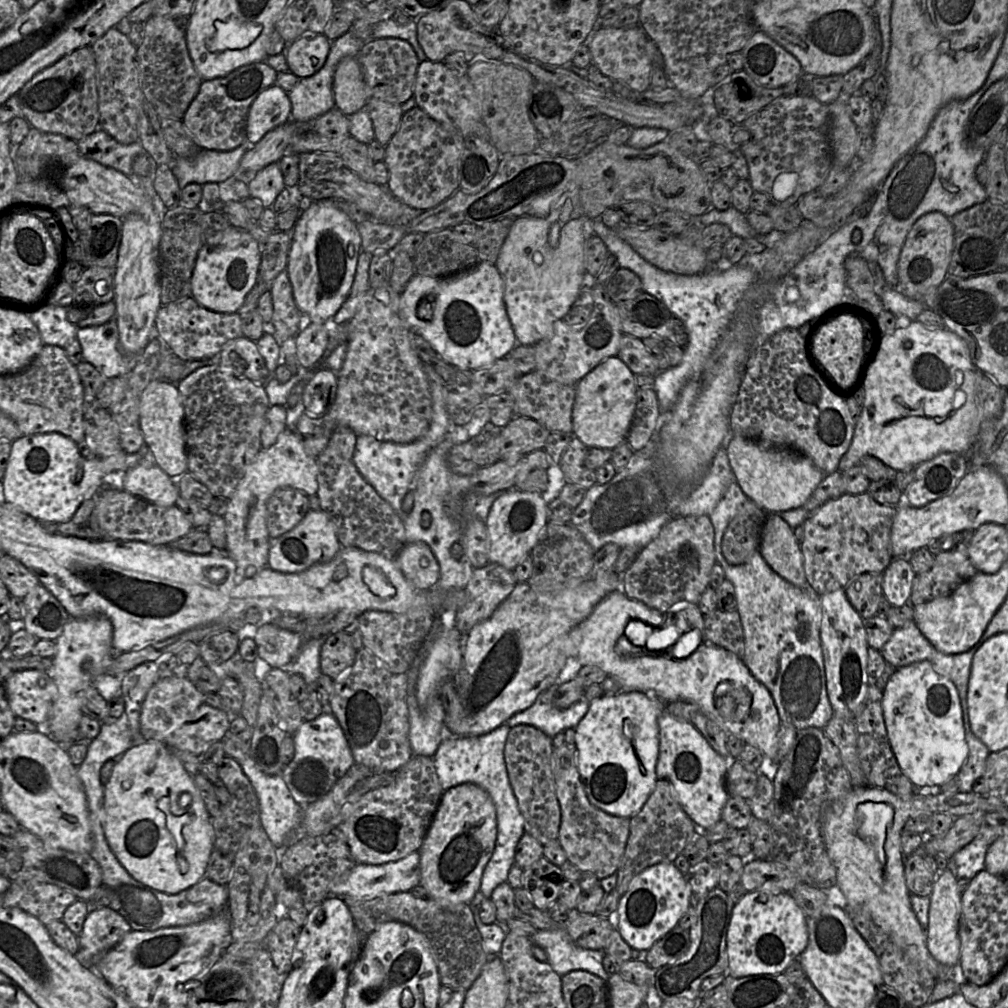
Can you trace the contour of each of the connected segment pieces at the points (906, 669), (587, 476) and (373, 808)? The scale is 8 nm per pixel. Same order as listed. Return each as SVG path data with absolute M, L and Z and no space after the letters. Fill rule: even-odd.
M928 661L897 668L883 690L882 710L893 753L915 787L941 786L958 775L969 749L959 694L949 678Z
M573 437L564 452L559 468L566 484L573 484L588 490L596 484L596 472L585 466L588 447L577 437Z
M414 755L393 774L393 781L390 784L363 795L354 805L351 814L338 825L337 831L346 838L351 855L357 864L381 865L401 860L419 851L443 793L434 759Z

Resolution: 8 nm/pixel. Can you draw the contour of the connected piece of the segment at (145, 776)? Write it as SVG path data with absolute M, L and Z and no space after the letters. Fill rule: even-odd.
M142 741L129 748L115 763L109 781L104 788L104 809L105 809L105 837L111 851L116 856L120 864L137 881L147 885L155 890L167 893L177 894L198 883L206 876L206 868L210 855L213 851L214 830L211 823L205 803L200 792L194 783L193 776L186 771L182 762L175 754L175 751L165 744L157 741ZM183 793L191 796L191 802L186 807L179 805L179 798Z

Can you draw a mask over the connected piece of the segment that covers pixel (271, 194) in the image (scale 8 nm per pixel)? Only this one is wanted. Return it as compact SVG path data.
M279 162L264 167L248 183L250 197L260 201L264 208L271 207L284 188L286 185Z

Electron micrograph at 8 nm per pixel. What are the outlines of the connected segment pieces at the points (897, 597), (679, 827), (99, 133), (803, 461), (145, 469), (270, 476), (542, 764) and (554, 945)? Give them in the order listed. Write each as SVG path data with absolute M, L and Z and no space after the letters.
M894 558L883 571L883 595L894 607L910 603L912 584L916 573L907 558Z
M658 779L654 791L642 809L630 818L629 837L617 870L616 892L622 896L630 882L646 868L660 862L673 862L680 855L697 826L680 805L671 783Z
M97 128L91 134L78 140L77 145L81 156L127 176L133 174L132 163L135 156L145 151L139 141L121 144L102 128Z
M733 435L727 446L729 465L744 494L767 513L799 508L811 497L824 474L813 462L788 448Z
M151 453L150 458L145 458L140 462L139 465L136 467L130 469L127 471L123 476L123 489L130 494L133 494L135 496L141 497L153 504L156 504L158 506L163 507L171 507L175 506L175 503L177 501L177 498L179 495L179 489L177 487L177 481L173 480L171 477L169 477L159 466L157 466L151 459Z
M285 429L276 443L261 449L253 463L228 500L224 515L226 522L226 554L237 566L239 577L251 577L268 566L271 538L267 527L267 502L281 487L293 487L306 495L318 491L317 458L309 456L303 446L302 437L294 429Z
M531 725L512 727L504 748L509 781L524 818L524 831L546 846L559 836L561 810L553 776L552 738Z
M557 925L550 930L537 930L529 938L532 944L542 948L547 955L547 963L560 976L575 971L590 972L605 982L610 975L602 966L603 950L589 950L577 946L563 925Z

